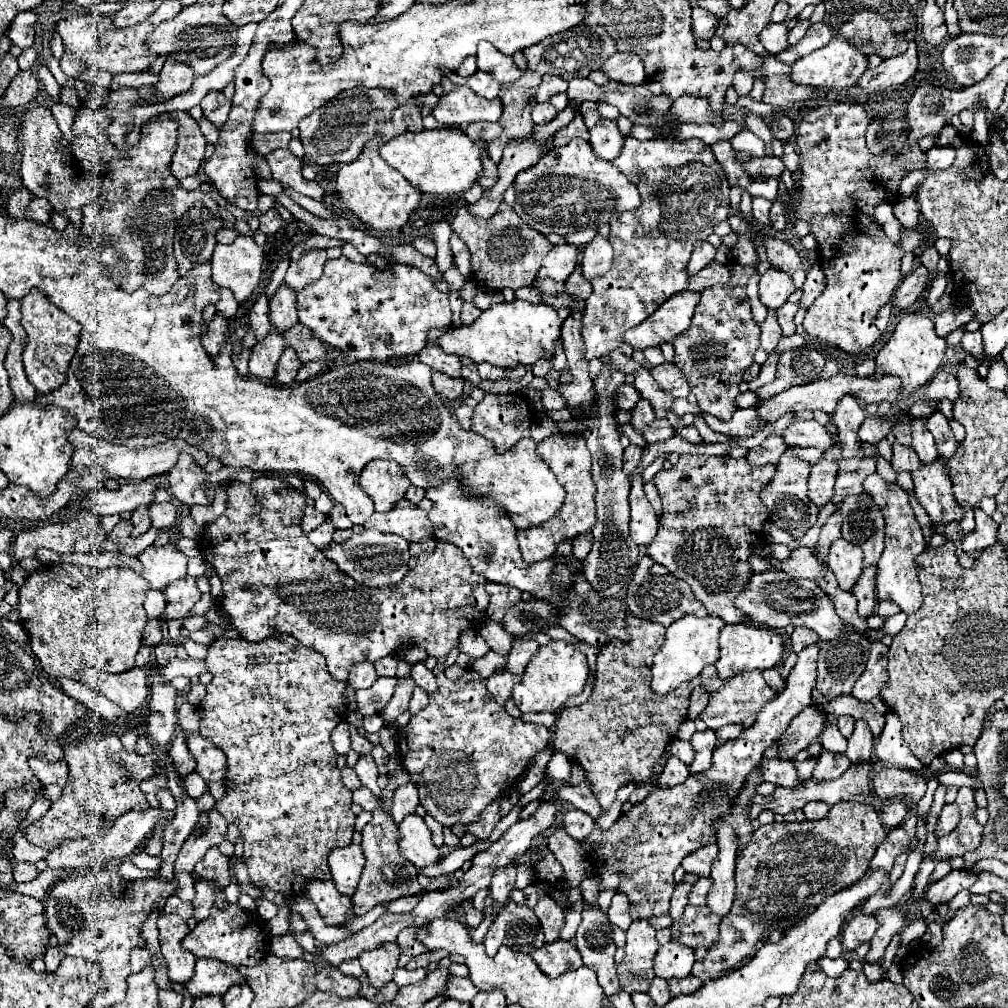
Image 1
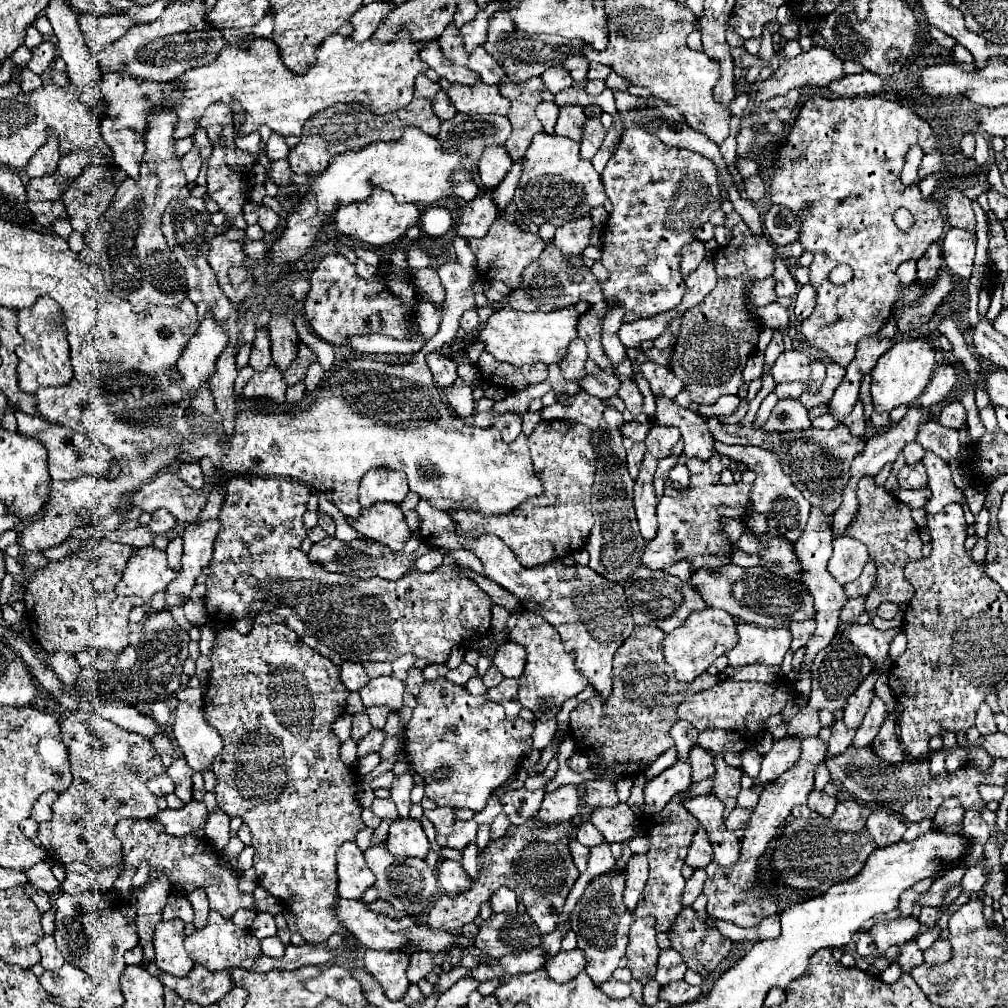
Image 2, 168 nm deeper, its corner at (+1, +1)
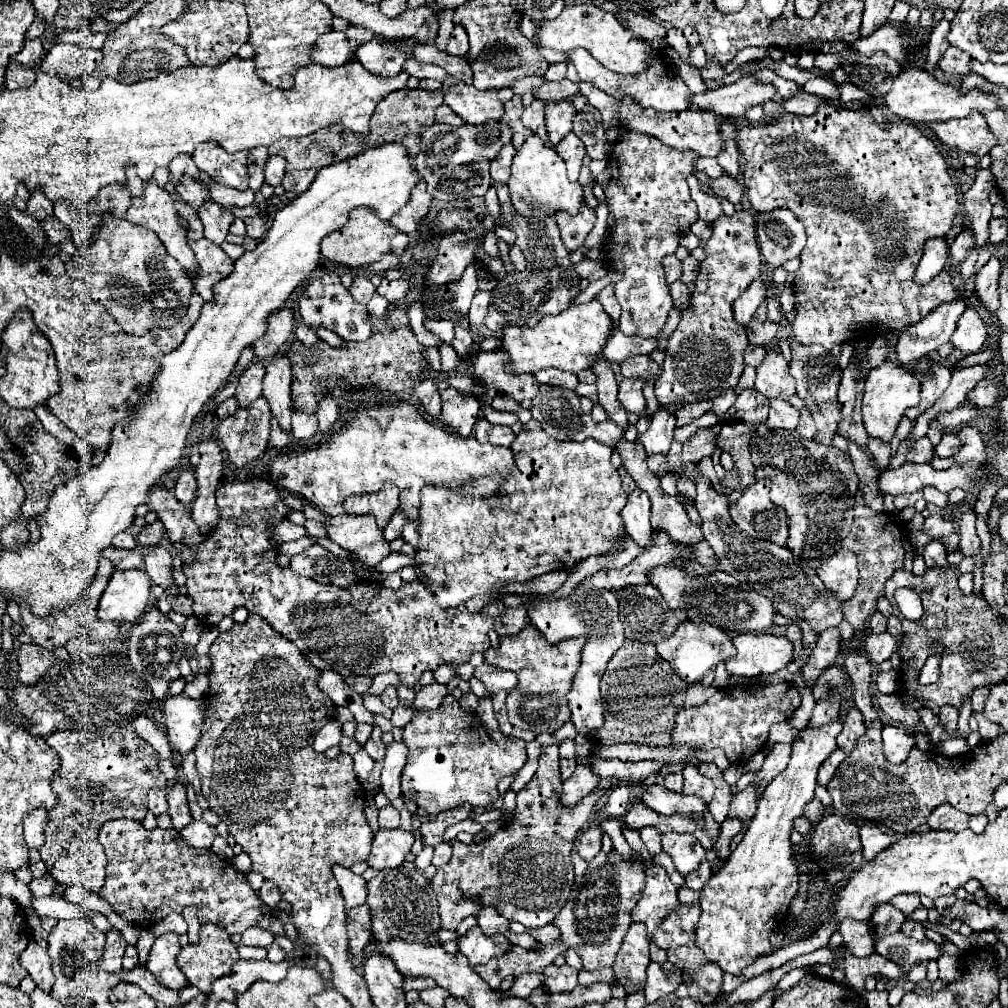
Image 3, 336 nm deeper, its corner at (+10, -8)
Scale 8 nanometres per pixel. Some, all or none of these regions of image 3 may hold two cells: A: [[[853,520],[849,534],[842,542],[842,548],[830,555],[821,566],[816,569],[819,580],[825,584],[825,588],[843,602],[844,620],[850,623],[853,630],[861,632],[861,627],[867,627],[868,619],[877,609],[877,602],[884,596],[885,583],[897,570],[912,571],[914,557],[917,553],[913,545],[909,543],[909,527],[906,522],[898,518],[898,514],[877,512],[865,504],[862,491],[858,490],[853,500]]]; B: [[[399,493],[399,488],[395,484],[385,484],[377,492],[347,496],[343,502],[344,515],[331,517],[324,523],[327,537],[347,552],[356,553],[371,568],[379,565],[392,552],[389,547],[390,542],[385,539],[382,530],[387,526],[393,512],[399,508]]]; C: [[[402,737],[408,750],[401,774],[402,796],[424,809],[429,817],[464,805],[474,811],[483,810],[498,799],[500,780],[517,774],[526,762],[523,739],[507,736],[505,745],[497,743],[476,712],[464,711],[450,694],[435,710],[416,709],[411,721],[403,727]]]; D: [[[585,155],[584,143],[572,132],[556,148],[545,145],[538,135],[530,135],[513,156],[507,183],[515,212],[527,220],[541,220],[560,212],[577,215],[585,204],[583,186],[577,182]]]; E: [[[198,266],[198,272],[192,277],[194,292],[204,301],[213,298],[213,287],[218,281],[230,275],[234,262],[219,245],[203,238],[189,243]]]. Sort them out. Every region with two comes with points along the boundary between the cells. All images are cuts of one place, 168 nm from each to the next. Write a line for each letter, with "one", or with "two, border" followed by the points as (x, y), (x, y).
A: two, border (842, 548), (848, 548), (856, 557), (859, 573), (854, 592), (843, 602)
B: two, border (345, 513), (370, 513), (374, 516), (376, 525), (381, 530)
C: one
D: two, border (555, 148), (554, 150), (564, 161), (565, 174), (572, 181), (576, 182)
E: one

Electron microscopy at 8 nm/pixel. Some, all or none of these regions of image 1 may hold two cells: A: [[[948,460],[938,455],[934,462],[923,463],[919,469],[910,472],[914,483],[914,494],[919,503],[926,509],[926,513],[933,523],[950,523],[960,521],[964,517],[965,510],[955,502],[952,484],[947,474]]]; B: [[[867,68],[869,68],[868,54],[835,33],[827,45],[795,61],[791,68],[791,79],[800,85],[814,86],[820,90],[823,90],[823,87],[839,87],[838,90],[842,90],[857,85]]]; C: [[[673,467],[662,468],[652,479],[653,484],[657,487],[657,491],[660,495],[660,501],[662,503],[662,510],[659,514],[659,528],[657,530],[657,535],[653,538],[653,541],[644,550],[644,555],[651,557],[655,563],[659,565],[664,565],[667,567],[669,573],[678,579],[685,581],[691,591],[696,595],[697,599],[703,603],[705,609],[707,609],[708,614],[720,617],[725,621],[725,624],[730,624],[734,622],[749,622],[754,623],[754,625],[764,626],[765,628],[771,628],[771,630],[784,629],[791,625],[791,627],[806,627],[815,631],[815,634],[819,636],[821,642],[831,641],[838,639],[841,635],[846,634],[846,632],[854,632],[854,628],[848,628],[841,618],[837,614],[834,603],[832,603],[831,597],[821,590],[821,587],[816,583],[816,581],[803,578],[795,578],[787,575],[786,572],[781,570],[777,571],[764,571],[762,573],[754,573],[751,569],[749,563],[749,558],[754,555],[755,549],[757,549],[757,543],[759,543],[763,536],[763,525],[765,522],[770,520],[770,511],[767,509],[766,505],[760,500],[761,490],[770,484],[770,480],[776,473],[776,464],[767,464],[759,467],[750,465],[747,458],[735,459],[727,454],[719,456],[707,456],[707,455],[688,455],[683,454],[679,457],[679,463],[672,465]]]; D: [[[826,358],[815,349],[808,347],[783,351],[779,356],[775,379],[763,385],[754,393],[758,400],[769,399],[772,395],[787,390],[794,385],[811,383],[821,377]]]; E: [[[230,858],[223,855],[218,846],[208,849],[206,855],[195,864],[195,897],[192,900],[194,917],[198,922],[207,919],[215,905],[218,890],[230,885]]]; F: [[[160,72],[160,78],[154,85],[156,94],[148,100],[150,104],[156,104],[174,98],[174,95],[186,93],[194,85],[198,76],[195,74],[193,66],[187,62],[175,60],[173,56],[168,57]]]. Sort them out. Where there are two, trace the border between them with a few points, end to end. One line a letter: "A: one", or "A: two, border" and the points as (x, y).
A: one
B: one
C: two, border (753, 572), (747, 581), (746, 588), (734, 599), (734, 604), (749, 621)
D: one
E: two, border (195, 879), (209, 878), (220, 889)
F: one

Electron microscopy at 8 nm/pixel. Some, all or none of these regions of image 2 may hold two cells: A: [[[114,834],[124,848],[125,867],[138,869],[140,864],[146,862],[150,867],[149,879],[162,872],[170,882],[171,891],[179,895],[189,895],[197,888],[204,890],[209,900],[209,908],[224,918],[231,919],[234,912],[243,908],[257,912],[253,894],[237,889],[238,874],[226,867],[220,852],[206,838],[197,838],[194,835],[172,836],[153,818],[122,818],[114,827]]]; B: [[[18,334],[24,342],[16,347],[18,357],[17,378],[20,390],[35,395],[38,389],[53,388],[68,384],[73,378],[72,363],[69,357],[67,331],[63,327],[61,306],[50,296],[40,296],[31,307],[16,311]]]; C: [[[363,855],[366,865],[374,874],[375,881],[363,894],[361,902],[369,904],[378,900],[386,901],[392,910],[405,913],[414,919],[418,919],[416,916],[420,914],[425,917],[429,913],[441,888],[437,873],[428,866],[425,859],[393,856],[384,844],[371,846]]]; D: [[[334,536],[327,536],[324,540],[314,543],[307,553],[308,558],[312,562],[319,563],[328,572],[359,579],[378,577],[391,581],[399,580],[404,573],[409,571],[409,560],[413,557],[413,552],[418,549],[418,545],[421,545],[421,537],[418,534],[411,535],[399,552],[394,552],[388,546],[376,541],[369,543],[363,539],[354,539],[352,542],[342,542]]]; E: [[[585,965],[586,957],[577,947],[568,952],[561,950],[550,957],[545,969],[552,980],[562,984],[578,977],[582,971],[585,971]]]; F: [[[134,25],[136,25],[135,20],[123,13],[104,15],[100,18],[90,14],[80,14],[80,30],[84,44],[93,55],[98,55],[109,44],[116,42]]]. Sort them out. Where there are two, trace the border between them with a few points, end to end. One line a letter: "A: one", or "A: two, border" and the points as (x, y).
A: one
B: one
C: one
D: one
E: one
F: one

